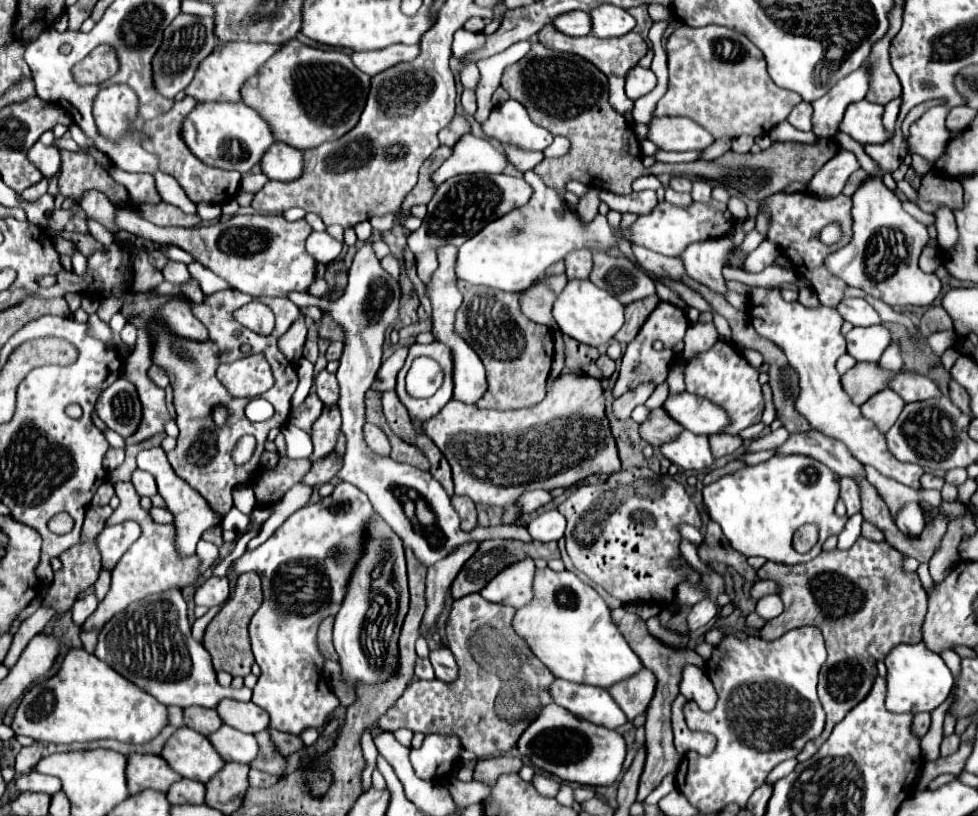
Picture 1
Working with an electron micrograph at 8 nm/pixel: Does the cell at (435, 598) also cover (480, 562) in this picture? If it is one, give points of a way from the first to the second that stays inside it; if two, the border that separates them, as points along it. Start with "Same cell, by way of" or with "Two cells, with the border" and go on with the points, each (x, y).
Two cells, with the border (450, 593), (453, 581), (461, 572), (461, 569), (464, 568), (464, 564), (478, 549), (478, 544)

